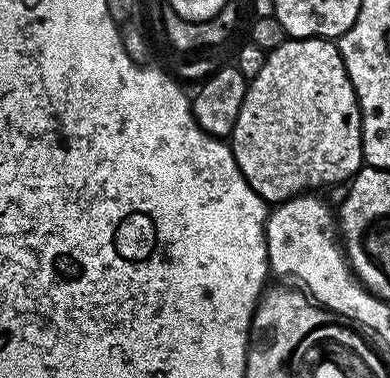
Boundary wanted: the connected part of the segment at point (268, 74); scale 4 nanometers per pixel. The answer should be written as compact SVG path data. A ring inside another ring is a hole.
M295 37L287 39L280 47L269 50L265 57L266 62L259 67L258 74L249 78L244 103L240 107L240 115L236 115L234 130L231 131L228 138L230 150L234 152L234 158L248 183L248 187L252 187L252 191L256 191L256 195L260 195L262 201L276 206L290 200L291 197L305 194L309 190L306 189L309 185L338 185L343 178L352 179L364 165L361 107L358 105L357 93L353 89L353 83L350 82L348 71L344 67L344 59L340 55L337 44L324 37Z

